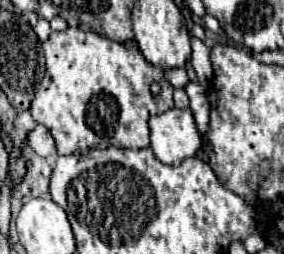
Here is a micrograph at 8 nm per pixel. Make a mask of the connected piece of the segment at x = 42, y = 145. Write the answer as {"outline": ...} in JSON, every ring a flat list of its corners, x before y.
{"outline":[[40,124,30,132,28,144,30,144,30,148,32,148,38,156,42,156,42,158,56,156,56,144,54,144,54,140,52,140,52,134,48,132,48,128,44,128,44,126,40,126]]}

